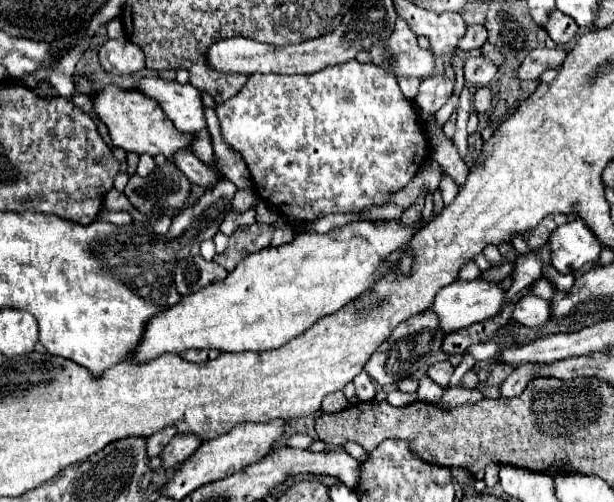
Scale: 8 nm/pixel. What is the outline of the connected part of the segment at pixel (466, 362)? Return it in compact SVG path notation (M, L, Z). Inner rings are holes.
M468 354L463 355L460 364L456 367L453 375L451 376L447 389L459 384L464 374L467 371L471 370L473 366L475 365L475 363L476 361L471 355L468 355Z

